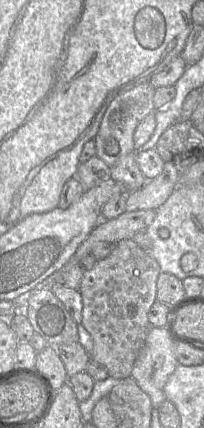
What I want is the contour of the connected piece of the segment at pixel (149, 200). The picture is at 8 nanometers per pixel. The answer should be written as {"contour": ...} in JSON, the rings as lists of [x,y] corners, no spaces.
{"contour":[[[165,162],[162,172],[143,187],[128,194],[126,211],[156,210],[178,185],[181,168],[173,162]]]}

